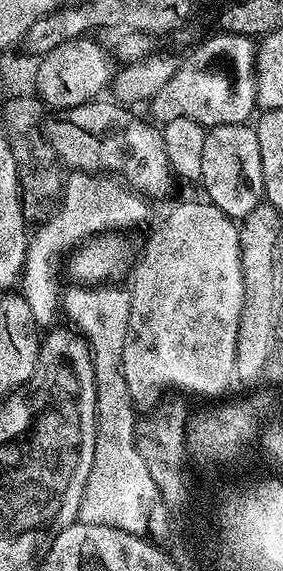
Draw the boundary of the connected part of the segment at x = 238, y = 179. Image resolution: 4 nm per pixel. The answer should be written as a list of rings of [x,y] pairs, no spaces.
[[[224,124],[207,129],[204,136],[204,157],[200,164],[200,185],[206,189],[205,197],[221,214],[231,220],[243,220],[253,209],[263,203],[264,171],[260,169],[260,140],[250,124]]]

